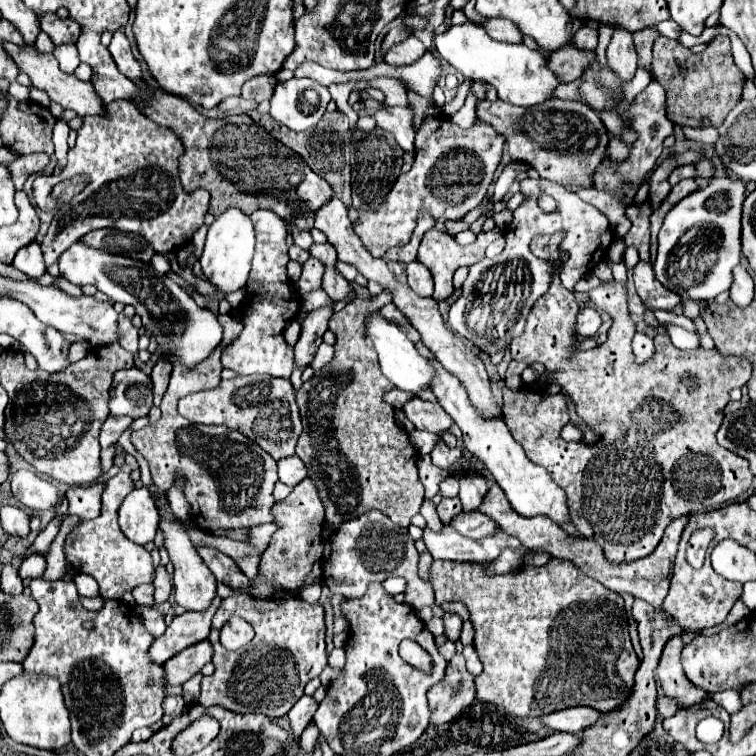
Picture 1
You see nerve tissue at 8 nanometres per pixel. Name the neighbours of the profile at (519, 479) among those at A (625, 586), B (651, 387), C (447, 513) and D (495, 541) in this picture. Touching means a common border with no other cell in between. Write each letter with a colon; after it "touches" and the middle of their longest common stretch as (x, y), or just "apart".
A: touches (522, 514)
B: touches (539, 465)
C: apart
D: apart

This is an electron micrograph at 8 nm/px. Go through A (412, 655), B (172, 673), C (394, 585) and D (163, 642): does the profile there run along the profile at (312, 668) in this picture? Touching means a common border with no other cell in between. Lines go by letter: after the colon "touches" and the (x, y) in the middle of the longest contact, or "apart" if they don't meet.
A: apart
B: touches (212, 648)
C: apart
D: touches (211, 619)

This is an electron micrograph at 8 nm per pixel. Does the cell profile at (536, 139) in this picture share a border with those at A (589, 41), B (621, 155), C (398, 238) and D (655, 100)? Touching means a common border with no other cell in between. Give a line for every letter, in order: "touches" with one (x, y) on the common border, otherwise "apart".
A: apart
B: touches (607, 146)
C: touches (493, 128)
D: touches (596, 170)

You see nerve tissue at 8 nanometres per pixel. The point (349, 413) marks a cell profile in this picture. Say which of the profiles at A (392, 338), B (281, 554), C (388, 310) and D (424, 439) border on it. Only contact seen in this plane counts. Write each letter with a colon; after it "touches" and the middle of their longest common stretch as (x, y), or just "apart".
A: touches (380, 367)
B: touches (319, 496)
C: touches (383, 305)
D: touches (413, 445)

